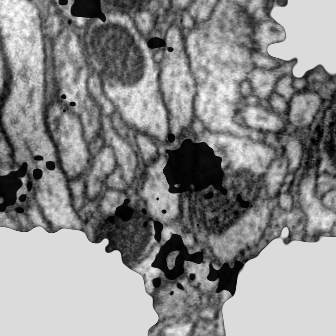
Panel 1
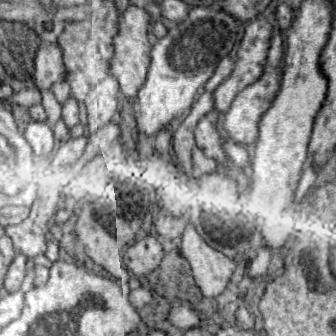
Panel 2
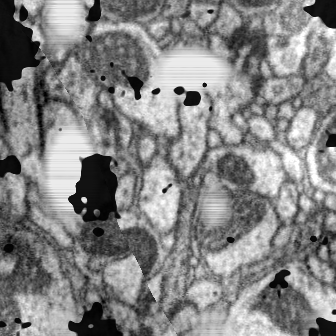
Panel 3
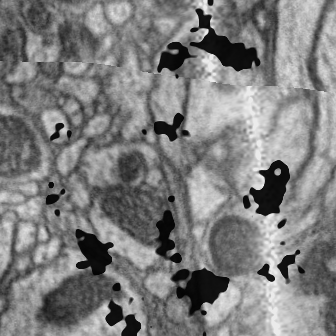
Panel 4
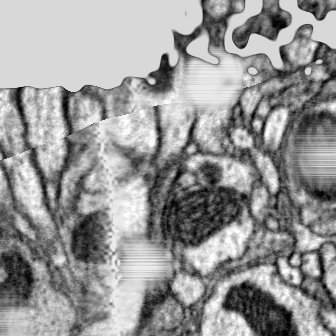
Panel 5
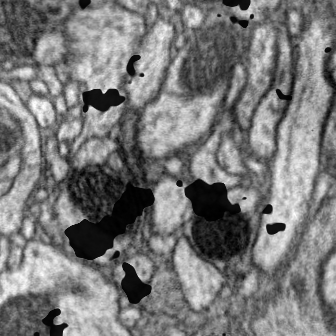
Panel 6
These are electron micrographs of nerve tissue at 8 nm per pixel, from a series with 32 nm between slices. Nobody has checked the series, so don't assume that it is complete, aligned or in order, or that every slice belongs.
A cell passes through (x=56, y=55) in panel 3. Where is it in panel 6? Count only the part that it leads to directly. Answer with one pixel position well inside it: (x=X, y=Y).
(x=294, y=20)

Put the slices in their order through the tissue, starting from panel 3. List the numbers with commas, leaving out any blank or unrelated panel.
3, 4, 5, 1, 2, 6

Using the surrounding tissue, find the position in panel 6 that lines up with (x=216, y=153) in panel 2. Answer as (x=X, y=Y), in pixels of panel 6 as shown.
(x=240, y=170)

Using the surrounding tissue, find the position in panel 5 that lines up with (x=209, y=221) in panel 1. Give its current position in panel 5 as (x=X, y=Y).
(x=186, y=233)

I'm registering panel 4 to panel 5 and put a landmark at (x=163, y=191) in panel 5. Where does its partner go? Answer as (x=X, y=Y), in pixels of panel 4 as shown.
(x=173, y=186)

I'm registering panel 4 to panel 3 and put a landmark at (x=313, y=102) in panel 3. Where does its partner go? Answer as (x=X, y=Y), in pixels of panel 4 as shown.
(x=46, y=102)

